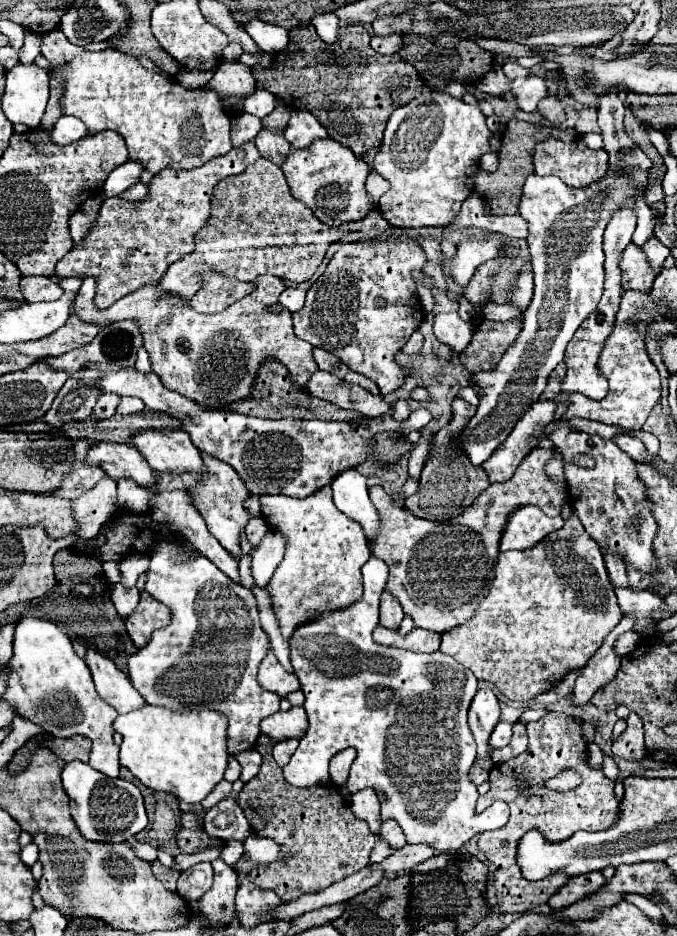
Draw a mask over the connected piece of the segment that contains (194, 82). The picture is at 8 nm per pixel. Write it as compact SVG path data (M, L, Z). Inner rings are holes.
M182 67L182 69L176 73L176 79L178 79L178 83L180 83L182 87L186 87L186 89L198 89L198 87L204 87L204 85L212 79L214 71L216 71L216 69L198 71L198 69L184 69L184 67Z

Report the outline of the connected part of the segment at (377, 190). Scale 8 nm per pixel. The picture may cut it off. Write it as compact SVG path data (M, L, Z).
M370 171L368 181L366 181L366 189L374 197L374 201L376 201L380 195L384 195L390 189L390 183L384 177L380 177L376 171Z

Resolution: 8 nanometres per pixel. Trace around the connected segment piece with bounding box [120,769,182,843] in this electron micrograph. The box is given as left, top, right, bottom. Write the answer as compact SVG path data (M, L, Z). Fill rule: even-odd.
M128 769L120 771L120 779L132 781L144 795L144 803L146 803L146 811L150 819L148 829L144 829L142 833L144 839L156 841L156 843L166 843L174 839L180 829L180 815L182 815L178 807L178 799L172 793L160 793L160 791L152 791L144 787L136 777L132 777Z

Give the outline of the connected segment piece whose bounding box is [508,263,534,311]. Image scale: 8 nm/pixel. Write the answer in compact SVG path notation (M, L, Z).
M526 263L522 267L522 271L518 273L518 281L516 281L516 289L512 293L512 297L508 299L508 303L516 305L518 309L526 311L530 301L532 301L532 295L534 295L534 273L532 273L532 267L530 263Z

